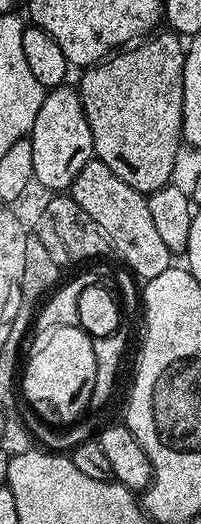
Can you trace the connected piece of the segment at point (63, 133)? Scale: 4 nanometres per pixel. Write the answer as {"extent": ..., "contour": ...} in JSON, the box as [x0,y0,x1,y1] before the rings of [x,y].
{"extent":[31,85,94,193],"contour":[[[62,85],[46,90],[43,105],[39,105],[39,117],[31,132],[34,147],[33,178],[41,182],[49,193],[65,193],[80,175],[89,160],[94,158],[91,125],[83,113],[83,101],[76,86]]]}

